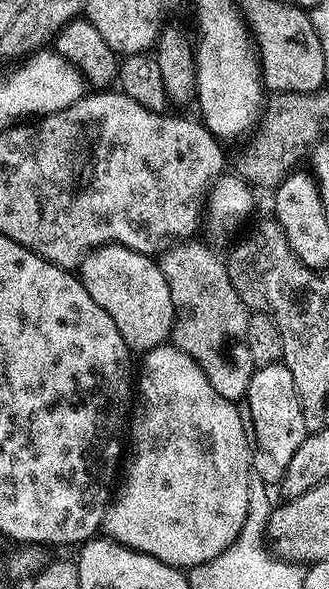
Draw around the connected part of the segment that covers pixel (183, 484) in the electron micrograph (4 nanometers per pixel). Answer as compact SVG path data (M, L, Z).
M167 342L145 353L141 360L142 373L136 376L136 392L139 397L142 395L146 408L139 412L137 409L129 421L130 465L106 508L101 531L126 548L148 554L173 568L189 570L216 559L240 534L248 509L252 444L239 405L220 398L204 370L184 350Z

